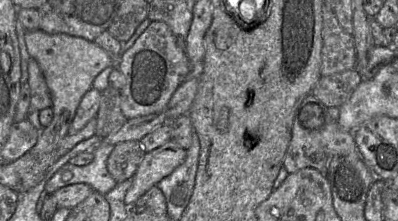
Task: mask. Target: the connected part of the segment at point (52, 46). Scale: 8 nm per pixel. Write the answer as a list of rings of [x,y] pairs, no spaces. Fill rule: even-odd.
[[[37,29],[26,31],[25,43],[30,57],[39,64],[52,98],[53,120],[40,132],[36,145],[29,152],[36,159],[39,159],[53,153],[61,140],[69,134],[70,125],[75,117],[81,99],[91,88],[93,88],[93,82],[96,76],[105,68],[114,66],[114,64],[104,49],[98,46],[94,41],[88,41],[81,37],[64,33],[48,34]]]

